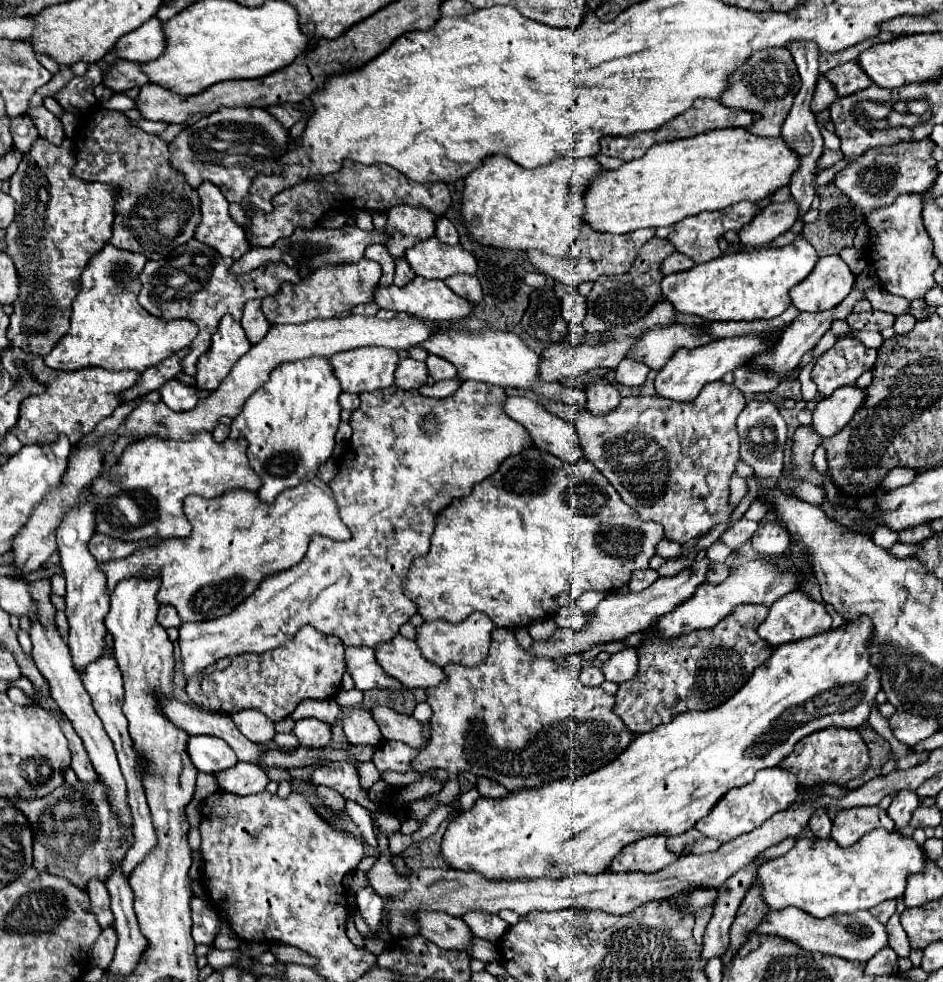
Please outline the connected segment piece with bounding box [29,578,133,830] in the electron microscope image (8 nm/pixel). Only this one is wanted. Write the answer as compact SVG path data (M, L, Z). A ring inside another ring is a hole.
M41 578L41 580L35 580L35 582L29 582L29 594L31 594L31 598L33 598L35 606L37 606L33 610L33 616L31 616L31 632L29 632L31 642L33 642L31 654L35 658L35 664L41 670L41 674L45 676L45 680L49 682L53 700L57 702L57 706L61 708L61 712L71 720L75 732L83 740L85 750L87 750L87 754L89 754L89 758L93 762L93 768L97 770L99 776L103 776L103 782L105 782L105 786L109 790L109 800L111 800L113 812L117 812L117 816L121 818L121 822L131 830L133 828L133 818L131 818L131 812L129 812L127 792L125 792L125 780L123 780L119 764L117 764L113 742L109 740L107 732L103 730L103 724L101 724L97 712L93 712L93 706L91 706L89 694L83 688L81 676L73 668L67 642L59 636L57 626L55 626L55 606L51 604L51 580L49 578Z

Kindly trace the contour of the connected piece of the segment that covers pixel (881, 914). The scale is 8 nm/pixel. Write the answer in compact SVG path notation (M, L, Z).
M885 900L885 902L877 904L877 906L873 906L869 912L873 916L877 916L877 920L881 920L885 924L895 914L895 900Z

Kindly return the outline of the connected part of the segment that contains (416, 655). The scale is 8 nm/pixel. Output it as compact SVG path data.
M395 636L389 642L377 644L375 658L387 676L411 690L427 690L445 680L443 668L429 664L429 660L421 656L415 640L407 640L403 636Z

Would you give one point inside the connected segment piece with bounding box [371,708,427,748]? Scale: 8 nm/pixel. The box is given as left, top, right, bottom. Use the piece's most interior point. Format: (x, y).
(394, 726)

